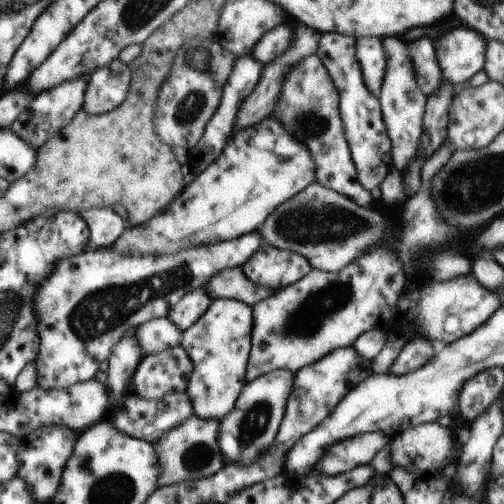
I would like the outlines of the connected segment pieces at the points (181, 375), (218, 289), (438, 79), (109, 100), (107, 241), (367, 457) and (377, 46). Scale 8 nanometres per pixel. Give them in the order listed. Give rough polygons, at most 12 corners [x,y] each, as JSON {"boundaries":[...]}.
{"boundaries":[[[182,345],[148,355],[134,392],[187,392],[193,362]],[[242,267],[225,268],[204,286],[211,300],[252,306],[276,292],[257,287]],[[412,42],[415,79],[431,97],[443,85],[433,42]],[[116,58],[92,72],[82,110],[104,114],[126,102],[130,68]],[[112,207],[78,211],[90,248],[112,246],[128,224]],[[380,432],[336,442],[314,470],[333,477],[371,460],[390,443]],[[360,38],[356,54],[366,88],[380,96],[387,58],[378,38]]]}

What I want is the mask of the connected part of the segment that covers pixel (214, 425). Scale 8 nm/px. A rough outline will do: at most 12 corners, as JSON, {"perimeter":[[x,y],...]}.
{"perimeter":[[194,414],[154,443],[160,486],[222,469],[217,420]]}

